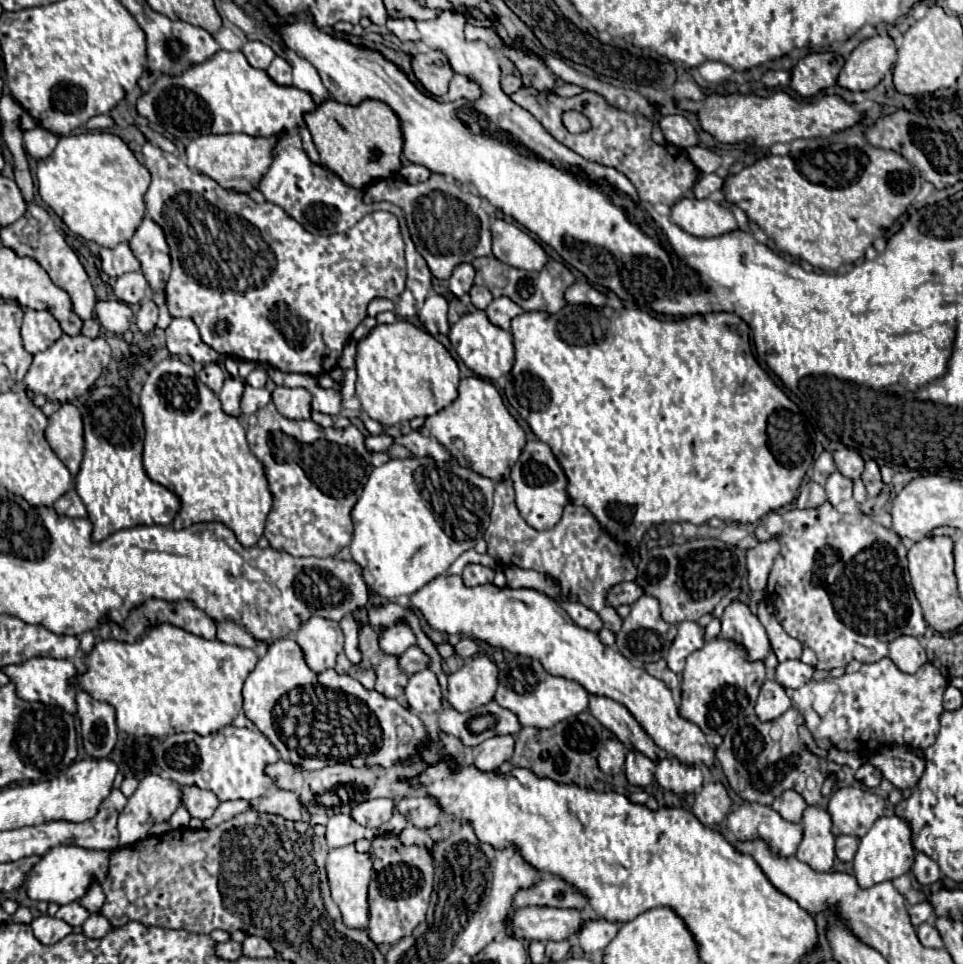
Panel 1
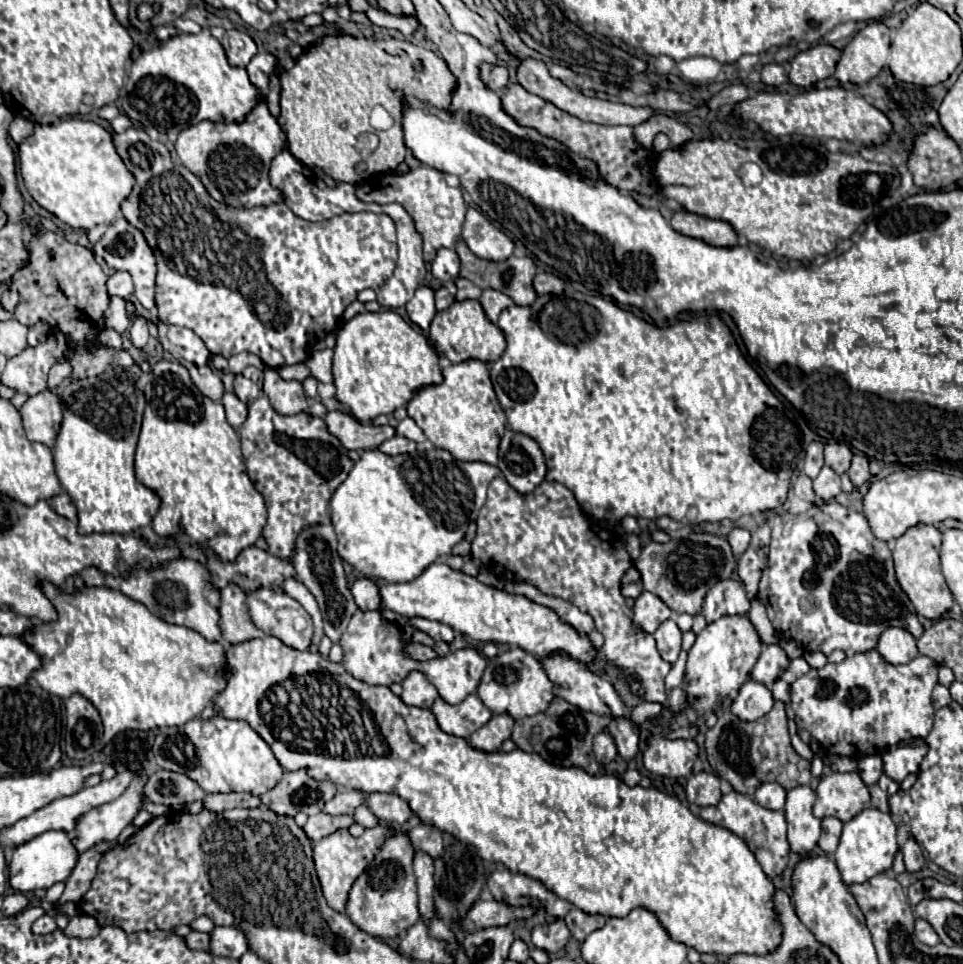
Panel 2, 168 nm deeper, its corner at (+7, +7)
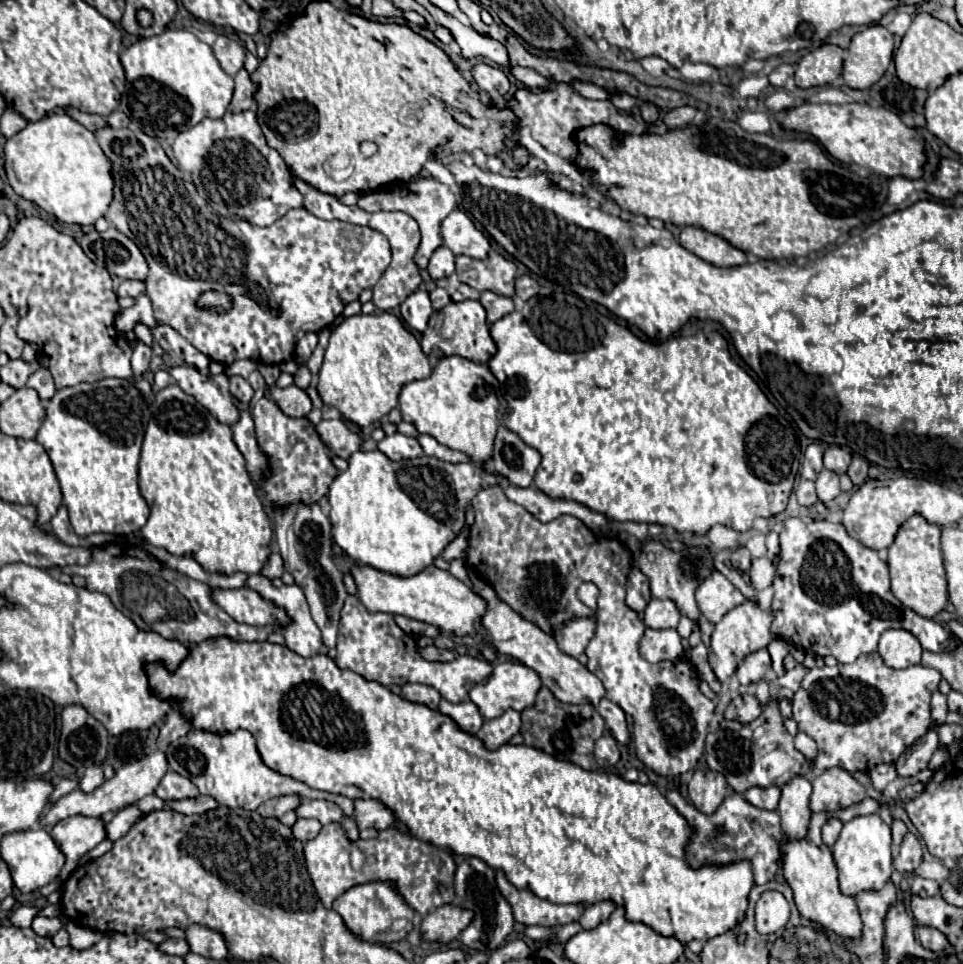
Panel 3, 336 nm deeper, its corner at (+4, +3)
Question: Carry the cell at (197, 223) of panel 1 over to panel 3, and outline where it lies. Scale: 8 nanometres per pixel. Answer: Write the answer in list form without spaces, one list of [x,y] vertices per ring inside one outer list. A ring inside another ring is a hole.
[[[103,127],[95,135],[113,163],[115,197],[107,217],[135,241],[149,263],[147,295],[153,301],[155,319],[173,327],[213,361],[223,365],[231,365],[237,359],[253,359],[267,365],[293,361],[299,333],[329,327],[347,303],[359,299],[363,289],[377,285],[391,263],[389,241],[379,231],[345,221],[325,221],[303,207],[289,211],[269,227],[227,219],[227,229],[221,229],[221,215],[197,195],[191,179],[169,161],[157,141],[145,145],[131,129],[113,127]],[[201,291],[225,291],[233,299],[233,307],[225,315],[205,311],[197,307]]]

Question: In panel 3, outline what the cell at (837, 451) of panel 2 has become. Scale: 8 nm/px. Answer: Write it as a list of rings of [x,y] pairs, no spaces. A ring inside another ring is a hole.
[[[829,445],[829,449],[825,451],[825,457],[823,457],[823,463],[829,471],[833,471],[837,475],[843,475],[843,473],[847,473],[847,467],[851,463],[851,453],[845,451],[843,447]]]

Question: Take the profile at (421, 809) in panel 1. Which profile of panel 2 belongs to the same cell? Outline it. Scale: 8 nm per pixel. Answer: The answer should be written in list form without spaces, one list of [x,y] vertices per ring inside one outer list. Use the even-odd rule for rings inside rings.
[[[370,793],[366,797],[366,805],[380,821],[386,821],[386,823],[402,825],[412,815],[408,803],[394,793]]]

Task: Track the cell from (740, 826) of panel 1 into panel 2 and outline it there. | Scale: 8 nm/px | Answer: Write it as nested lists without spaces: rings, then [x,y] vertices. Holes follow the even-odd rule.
[[[732,791],[728,795],[722,795],[718,805],[702,807],[700,817],[704,821],[710,821],[718,827],[724,827],[730,833],[744,839],[748,843],[750,851],[756,855],[756,859],[762,865],[762,871],[766,873],[768,879],[774,879],[776,875],[780,875],[786,869],[790,847],[788,847],[788,841],[786,841],[786,817],[782,815],[782,811],[764,809],[758,803],[754,803],[752,797]]]

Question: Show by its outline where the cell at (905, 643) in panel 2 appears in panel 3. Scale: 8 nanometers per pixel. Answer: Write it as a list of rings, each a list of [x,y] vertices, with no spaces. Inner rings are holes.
[[[889,629],[879,639],[879,655],[889,667],[903,669],[919,663],[921,659],[919,641],[905,629]]]

